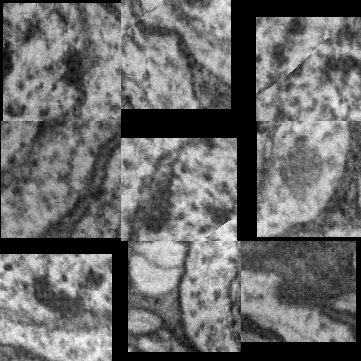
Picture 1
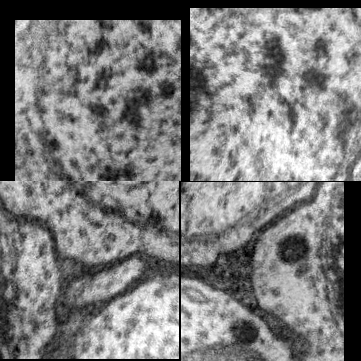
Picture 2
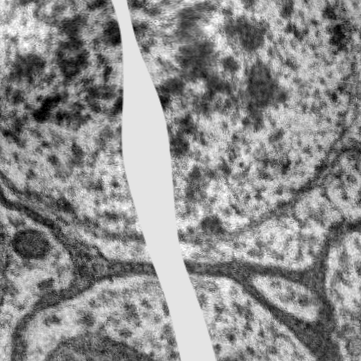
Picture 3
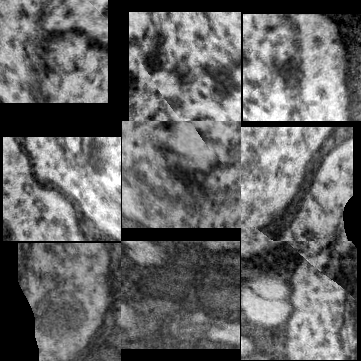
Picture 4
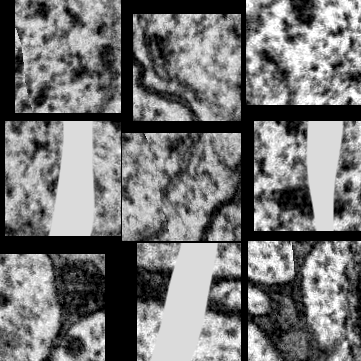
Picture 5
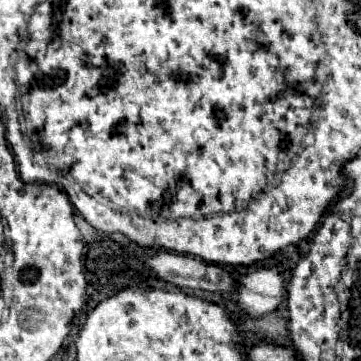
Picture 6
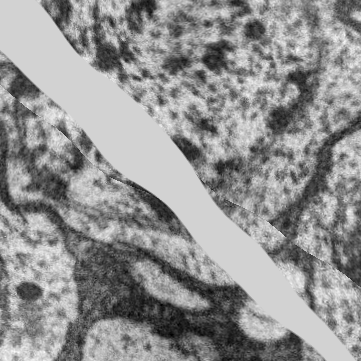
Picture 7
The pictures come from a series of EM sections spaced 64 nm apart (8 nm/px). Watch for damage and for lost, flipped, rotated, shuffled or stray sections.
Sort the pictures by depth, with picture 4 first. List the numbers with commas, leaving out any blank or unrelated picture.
4, 1, 7, 6, 5, 2, 3

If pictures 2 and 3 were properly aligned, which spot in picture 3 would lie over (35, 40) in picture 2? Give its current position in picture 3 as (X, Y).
(357, 42)

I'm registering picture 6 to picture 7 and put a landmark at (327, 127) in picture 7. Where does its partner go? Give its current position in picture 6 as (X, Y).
(335, 146)

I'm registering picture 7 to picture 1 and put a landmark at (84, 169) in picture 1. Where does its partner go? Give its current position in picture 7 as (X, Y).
(306, 158)

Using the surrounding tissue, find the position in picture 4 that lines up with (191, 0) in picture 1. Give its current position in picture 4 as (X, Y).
(87, 167)

